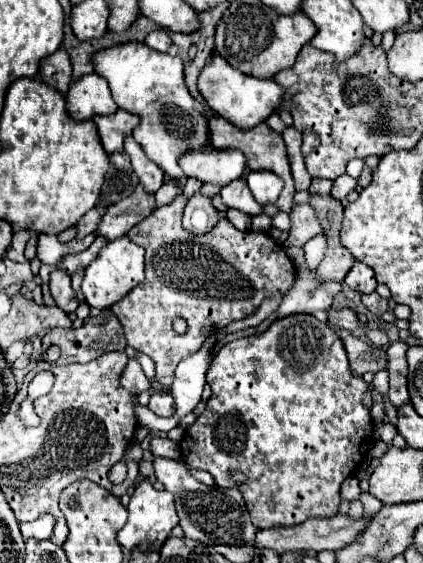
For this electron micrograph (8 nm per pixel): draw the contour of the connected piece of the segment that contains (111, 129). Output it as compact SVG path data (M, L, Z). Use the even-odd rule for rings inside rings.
M119 108L115 114L109 114L109 116L93 116L93 122L97 124L105 152L113 154L123 150L123 140L139 124L139 116Z

